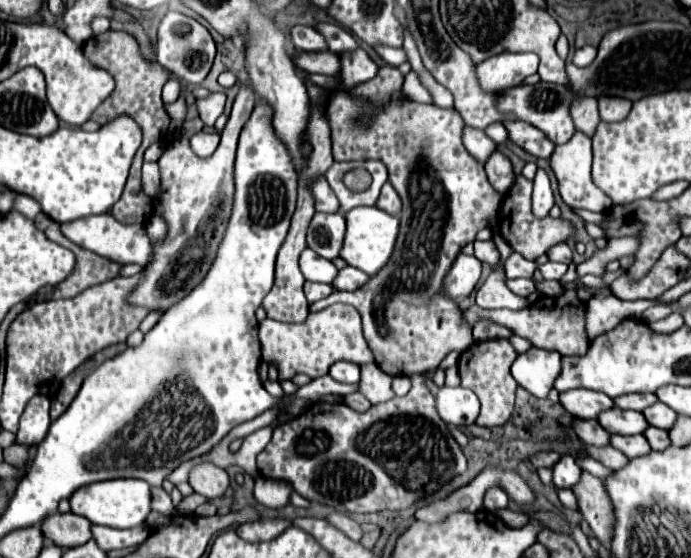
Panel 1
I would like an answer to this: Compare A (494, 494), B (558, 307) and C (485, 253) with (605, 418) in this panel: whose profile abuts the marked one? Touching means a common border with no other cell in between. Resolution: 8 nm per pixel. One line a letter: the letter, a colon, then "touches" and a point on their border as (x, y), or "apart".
A: apart
B: apart
C: apart

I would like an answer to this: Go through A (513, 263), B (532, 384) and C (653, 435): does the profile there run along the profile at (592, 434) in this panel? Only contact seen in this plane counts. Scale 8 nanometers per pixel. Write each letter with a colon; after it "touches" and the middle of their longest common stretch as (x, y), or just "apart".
A: apart
B: apart
C: apart

